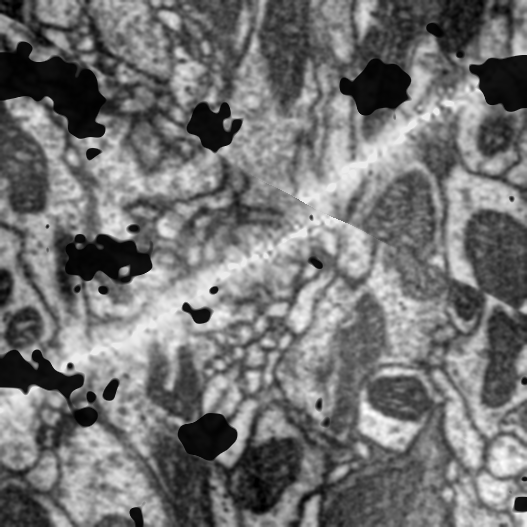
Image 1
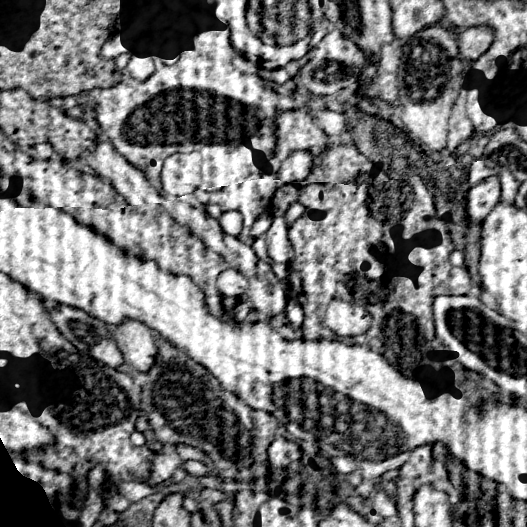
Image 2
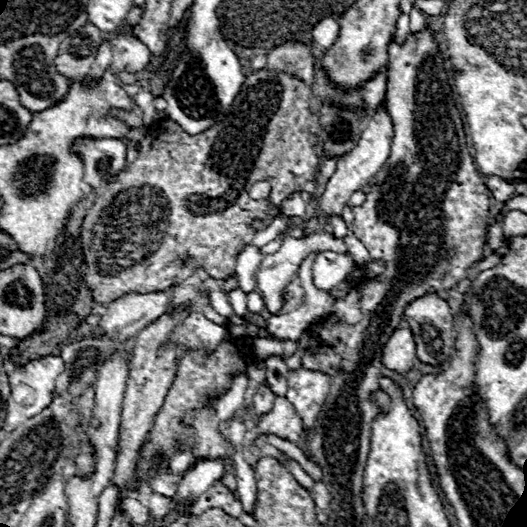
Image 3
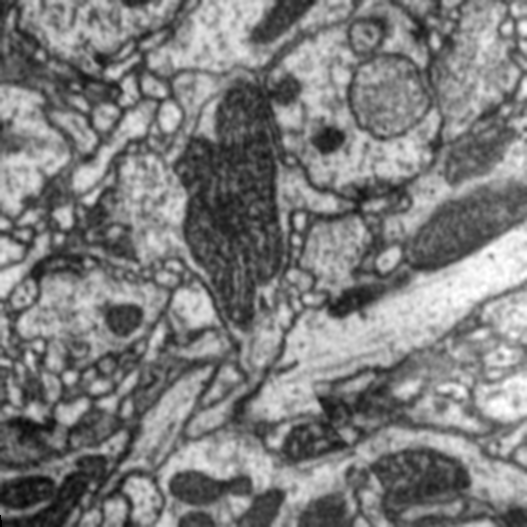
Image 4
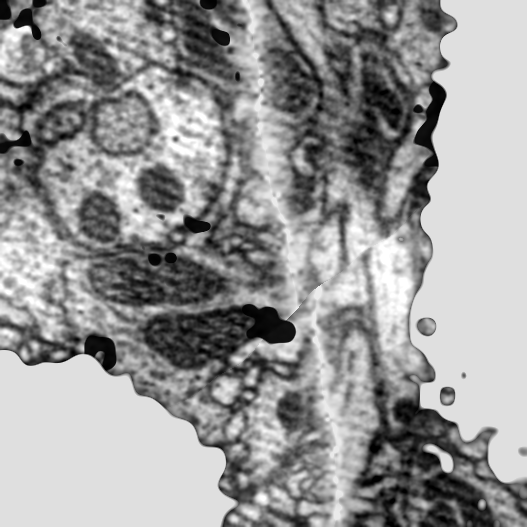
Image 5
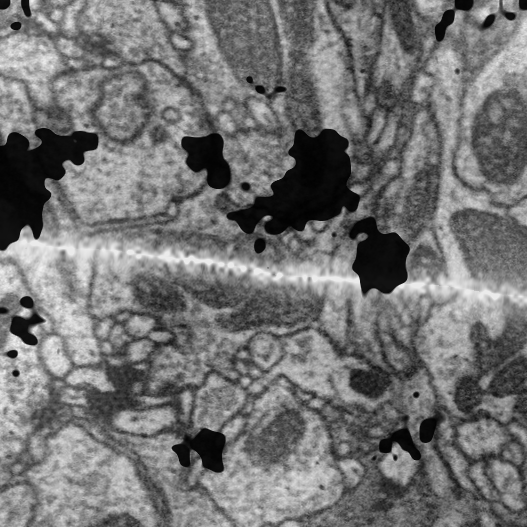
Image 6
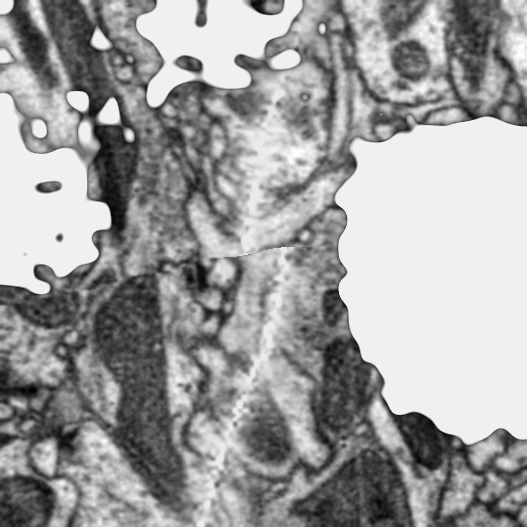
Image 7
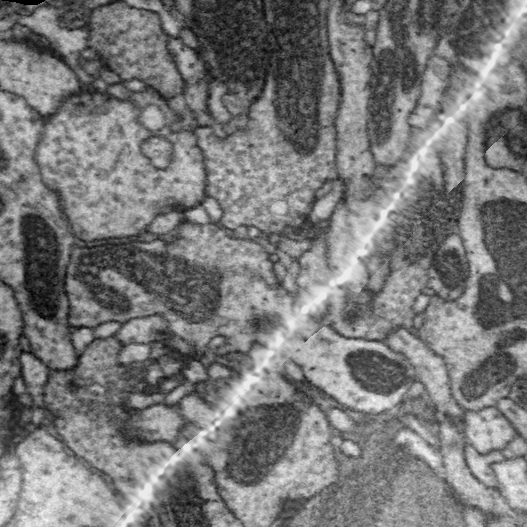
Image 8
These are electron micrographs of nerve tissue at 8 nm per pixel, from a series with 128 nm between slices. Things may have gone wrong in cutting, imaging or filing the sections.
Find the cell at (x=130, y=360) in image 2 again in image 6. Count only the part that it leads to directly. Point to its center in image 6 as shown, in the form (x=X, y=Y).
(x=104, y=179)

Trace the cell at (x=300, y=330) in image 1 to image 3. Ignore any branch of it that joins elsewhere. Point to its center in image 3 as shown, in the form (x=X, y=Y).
(x=258, y=190)

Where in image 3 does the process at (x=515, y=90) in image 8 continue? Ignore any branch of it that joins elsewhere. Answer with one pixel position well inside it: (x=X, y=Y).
(x=14, y=306)

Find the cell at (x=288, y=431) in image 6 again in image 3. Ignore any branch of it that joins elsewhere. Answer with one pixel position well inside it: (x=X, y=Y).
(x=360, y=48)

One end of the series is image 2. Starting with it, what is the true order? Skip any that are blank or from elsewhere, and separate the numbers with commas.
2, 7, 3, 1, 8, 6, 4, 5

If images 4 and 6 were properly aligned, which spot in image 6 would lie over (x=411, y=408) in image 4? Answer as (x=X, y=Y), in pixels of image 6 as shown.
(x=434, y=134)

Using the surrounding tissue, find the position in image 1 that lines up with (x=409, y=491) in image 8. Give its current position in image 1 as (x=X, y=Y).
(x=421, y=511)

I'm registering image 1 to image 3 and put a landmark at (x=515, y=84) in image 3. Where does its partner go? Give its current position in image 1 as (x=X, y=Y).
(x=105, y=514)

